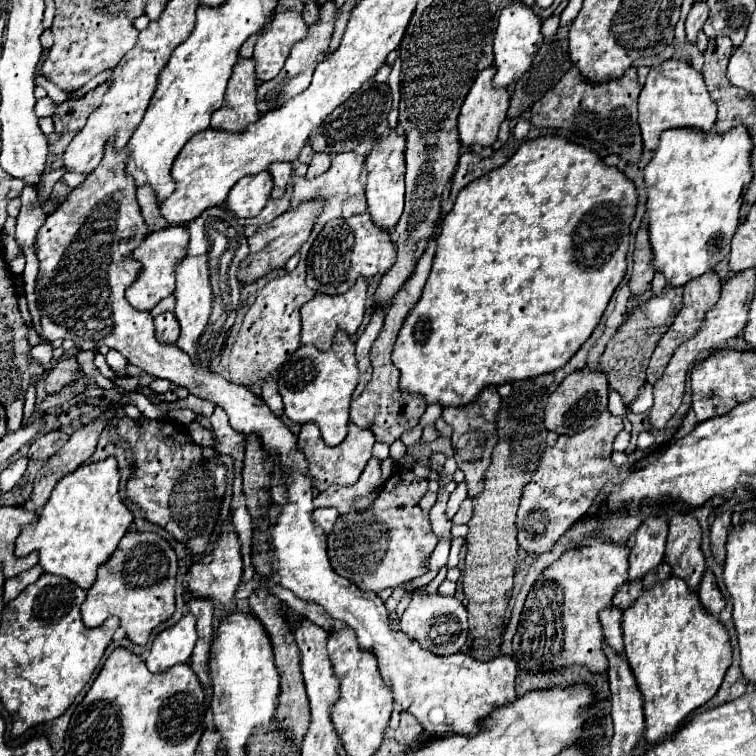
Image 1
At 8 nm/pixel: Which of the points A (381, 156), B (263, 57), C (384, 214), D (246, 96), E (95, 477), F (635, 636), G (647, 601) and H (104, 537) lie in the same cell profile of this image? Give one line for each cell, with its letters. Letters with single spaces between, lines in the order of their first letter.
A C
B
D
E H
F G

